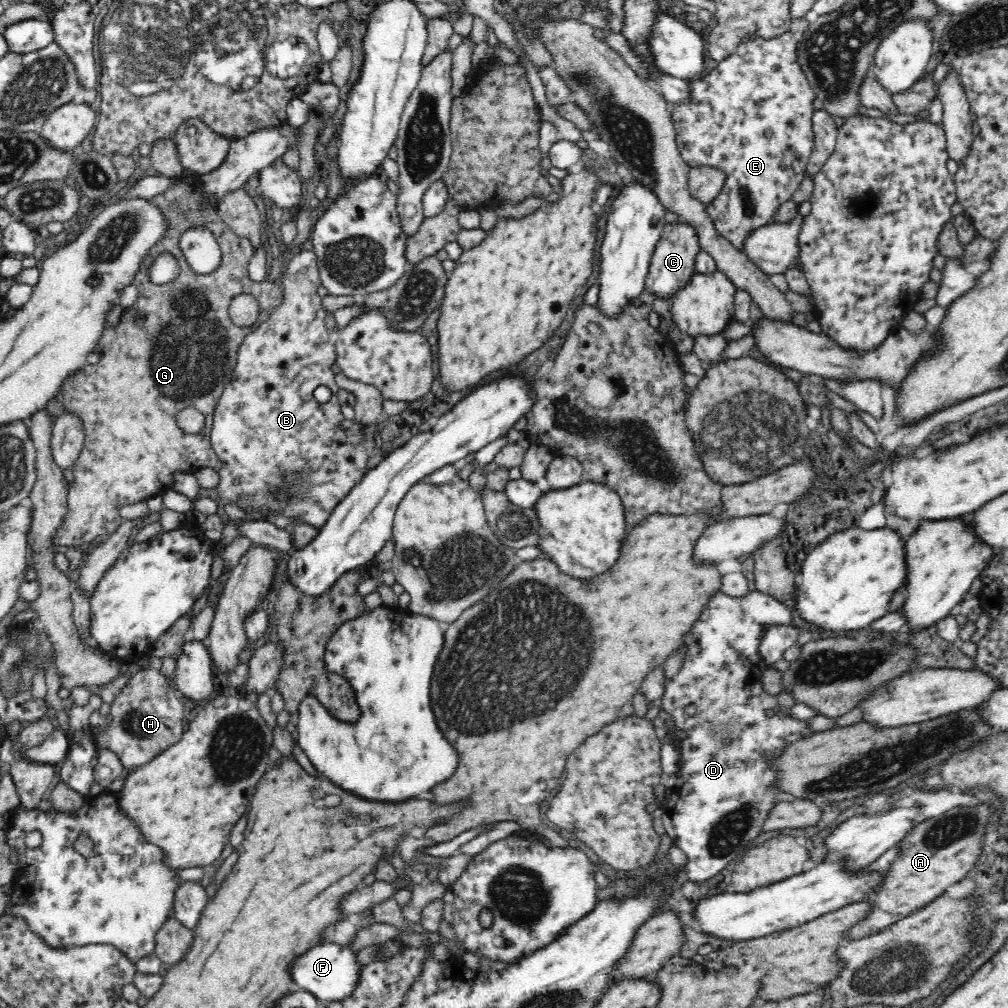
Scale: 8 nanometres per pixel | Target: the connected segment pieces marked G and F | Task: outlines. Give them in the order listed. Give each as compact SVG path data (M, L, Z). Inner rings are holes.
M180 176L174 177L173 184L161 194L154 196L149 200L153 206L158 206L160 211L163 212L163 216L165 216L165 220L168 224L170 224L170 230L167 230L165 236L156 243L148 252L146 252L146 256L142 258L144 260L143 267L134 272L134 278L132 278L132 282L136 289L138 289L138 300L133 306L124 309L122 316L120 316L119 322L116 326L112 327L106 324L104 326L104 330L102 330L102 336L98 338L98 344L96 344L96 350L99 352L99 360L94 365L87 365L86 367L78 368L76 372L72 372L66 380L64 380L64 384L62 384L60 388L60 395L62 396L63 406L65 410L68 412L73 412L77 414L83 422L84 428L86 430L86 440L85 444L80 451L78 458L76 458L76 462L72 464L70 470L74 476L72 482L69 483L68 486L68 498L66 502L66 516L64 516L64 520L62 520L62 524L60 524L60 528L56 530L56 534L54 534L54 538L52 538L53 546L56 548L65 548L65 547L75 547L75 548L84 548L87 549L88 546L93 546L95 543L98 543L100 540L114 534L120 526L120 523L123 519L120 517L118 513L118 508L120 506L124 506L125 504L134 504L135 502L142 502L142 500L146 501L150 496L154 496L154 494L158 494L158 492L167 491L169 488L170 478L172 478L172 474L174 472L191 472L194 473L199 468L213 468L218 470L220 468L220 459L218 455L214 452L214 449L211 447L210 434L213 430L213 414L220 396L222 396L223 390L226 388L227 384L232 380L233 372L237 363L237 350L239 346L242 344L242 341L245 339L247 334L254 332L254 329L258 329L258 325L262 324L270 314L282 305L283 300L283 286L279 282L268 282L266 280L261 282L254 282L250 280L248 277L248 262L250 262L250 258L254 254L254 249L252 249L252 245L250 241L246 238L240 238L234 235L234 232L231 232L231 229L220 219L220 216L217 213L217 206L214 206L214 203L210 205L210 197L206 191L204 191L204 181L202 181L201 176ZM174 203L182 203L184 209L188 211L189 216L186 219L180 221L178 217L177 221L174 221L173 216L171 216L170 208ZM193 223L196 228L208 228L214 236L216 243L218 243L218 247L220 247L220 251L222 251L222 260L220 260L220 264L218 264L218 268L213 270L212 272L208 272L208 274L198 274L191 269L191 266L187 263L186 257L183 255L182 249L180 248L180 233L182 233L186 228ZM167 250L170 254L173 254L180 265L180 274L173 279L172 281L168 281L163 285L155 285L150 282L150 277L148 277L148 266L154 262L154 258L160 254L160 252L164 252ZM242 294L248 294L254 296L259 305L258 318L254 325L250 325L249 327L239 327L233 324L231 318L228 314L228 309L232 302L232 298L236 298L236 296L240 296ZM190 406L194 406L196 410L202 412L205 416L205 426L204 431L197 434L187 434L184 431L180 430L180 427L176 424L176 414L180 412L180 410L184 410L184 408L190 408Z
M336 943L314 945L300 956L292 958L292 962L288 964L288 973L296 990L310 992L316 998L329 1002L350 996L361 974L360 966L356 963L356 953L348 945Z

